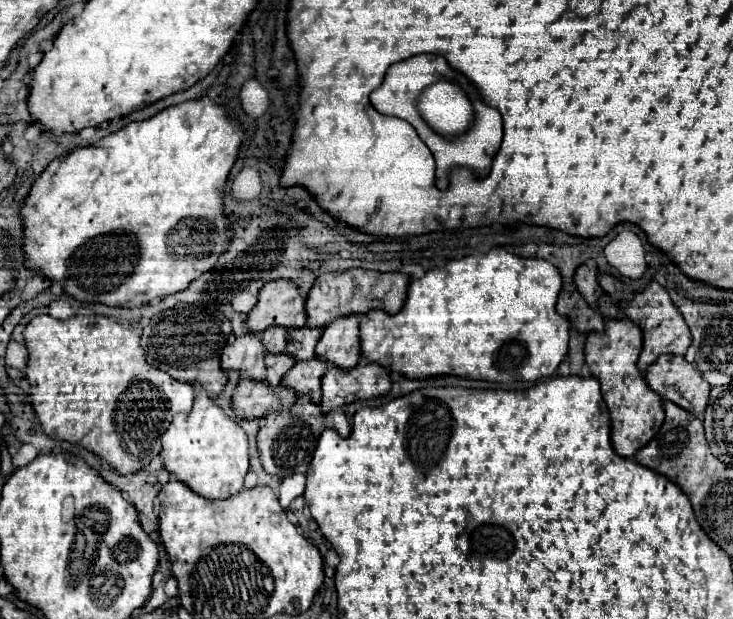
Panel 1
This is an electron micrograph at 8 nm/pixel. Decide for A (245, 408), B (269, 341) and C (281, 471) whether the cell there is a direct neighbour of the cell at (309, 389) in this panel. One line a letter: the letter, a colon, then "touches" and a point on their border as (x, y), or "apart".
A: touches (288, 388)
B: apart
C: touches (308, 398)

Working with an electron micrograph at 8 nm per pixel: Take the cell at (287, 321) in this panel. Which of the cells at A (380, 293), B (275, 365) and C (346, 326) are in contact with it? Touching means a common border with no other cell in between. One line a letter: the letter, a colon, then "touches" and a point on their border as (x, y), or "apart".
A: touches (305, 311)
B: apart
C: apart

